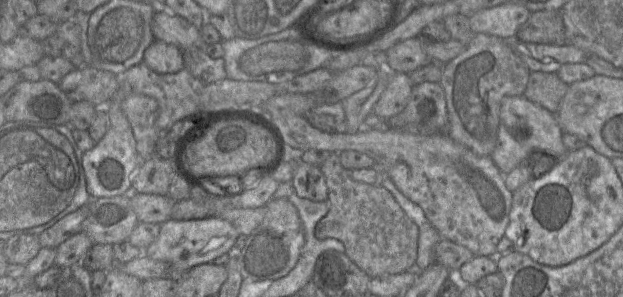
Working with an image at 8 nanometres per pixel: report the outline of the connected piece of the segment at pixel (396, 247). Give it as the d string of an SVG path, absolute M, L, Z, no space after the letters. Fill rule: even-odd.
M336 152L322 154L320 170L328 188L330 209L316 225L316 237L318 239L336 238L343 242L345 253L370 278L413 270L418 254L419 229L406 215L393 195L382 186L353 180L349 171L341 165L339 154Z

